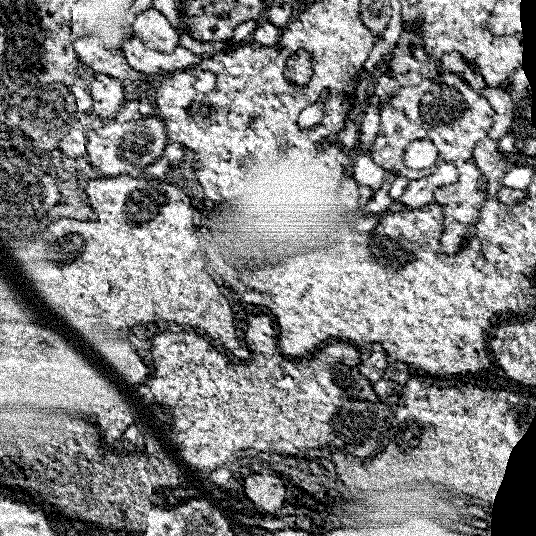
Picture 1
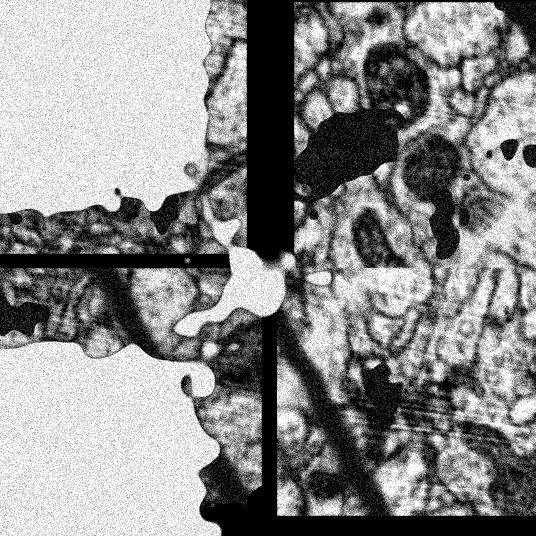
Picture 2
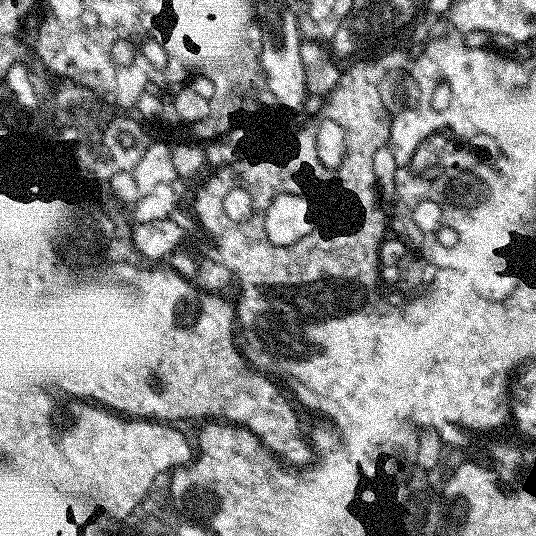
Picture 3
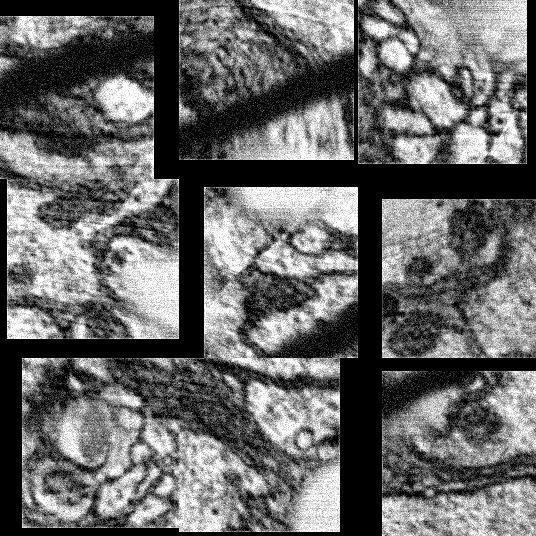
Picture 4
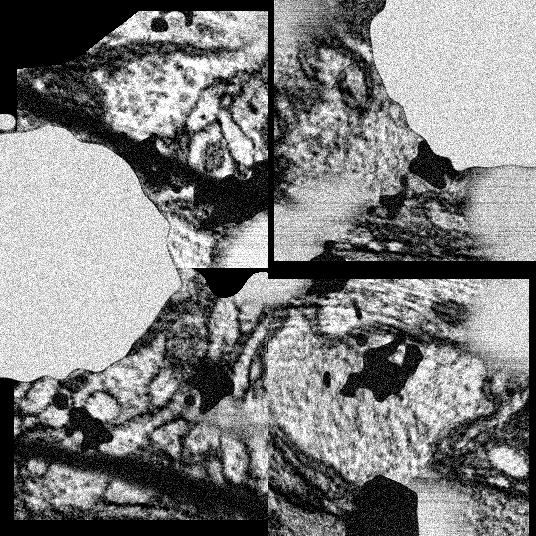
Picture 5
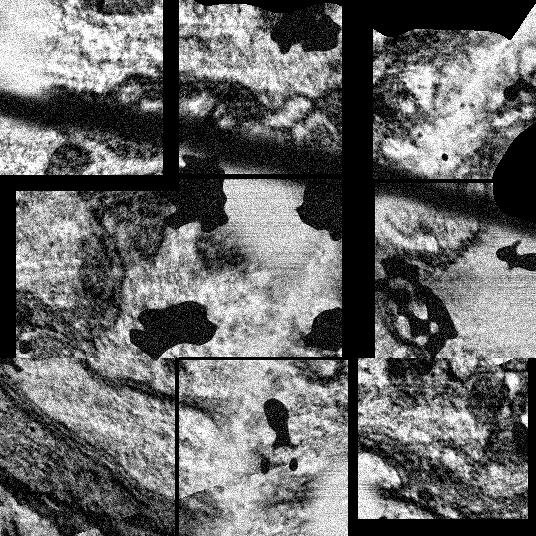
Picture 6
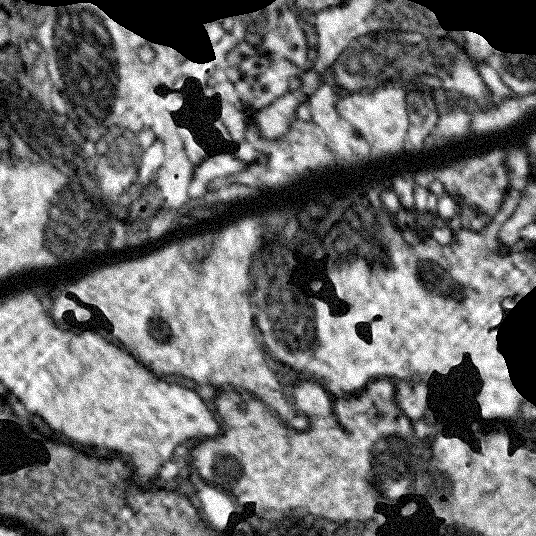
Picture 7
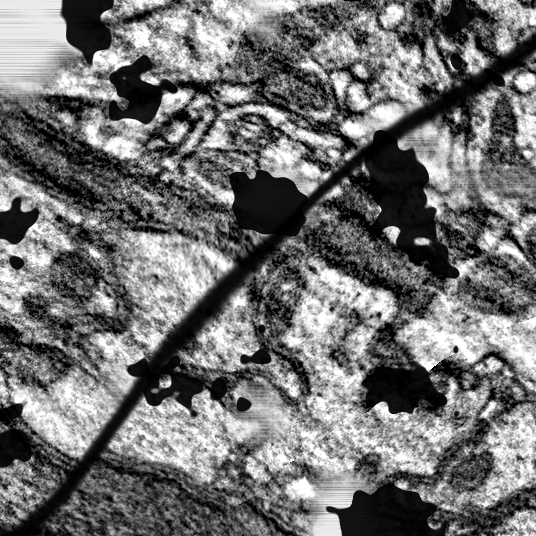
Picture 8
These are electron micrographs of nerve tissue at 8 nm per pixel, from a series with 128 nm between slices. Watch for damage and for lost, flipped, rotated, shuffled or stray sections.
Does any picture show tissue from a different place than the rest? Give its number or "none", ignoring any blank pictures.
2

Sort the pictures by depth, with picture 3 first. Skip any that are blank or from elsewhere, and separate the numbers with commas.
3, 1, 7, 5, 6, 4, 8

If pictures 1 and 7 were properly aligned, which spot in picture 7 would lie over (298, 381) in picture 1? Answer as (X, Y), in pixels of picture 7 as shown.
(352, 454)

